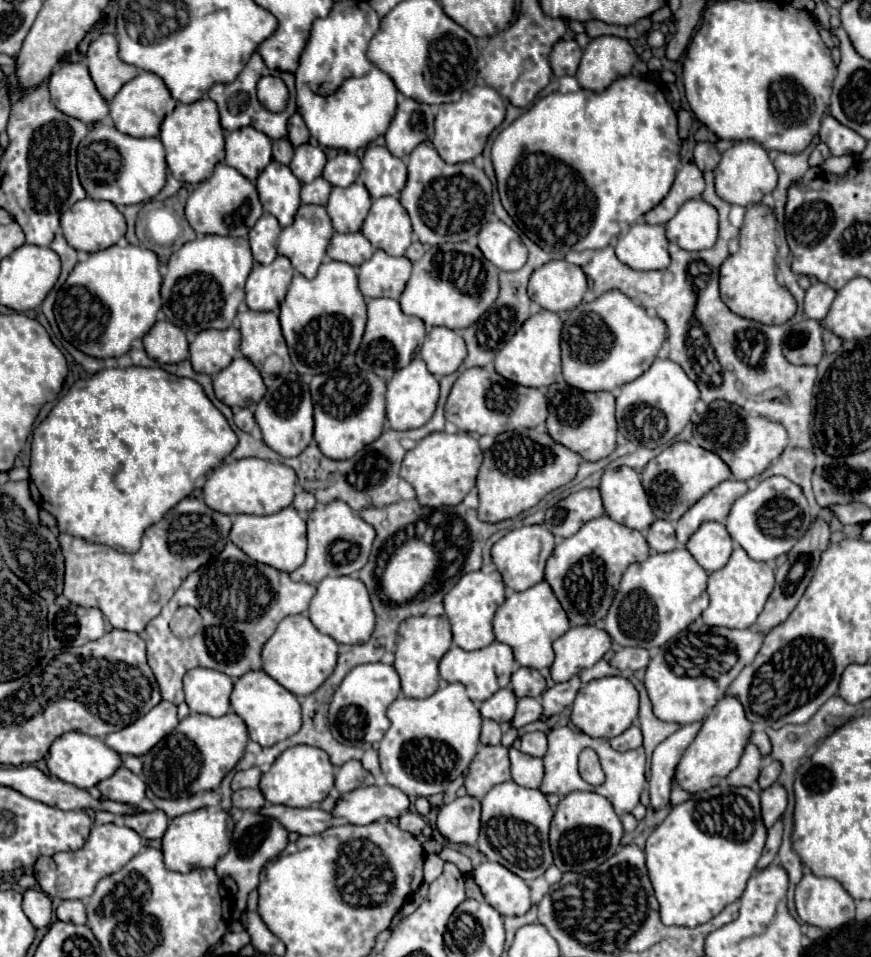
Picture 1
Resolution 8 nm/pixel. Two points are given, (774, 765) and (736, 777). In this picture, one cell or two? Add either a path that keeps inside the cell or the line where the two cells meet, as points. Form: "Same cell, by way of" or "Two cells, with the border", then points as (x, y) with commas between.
Two cells, with the border (756, 786), (765, 760)

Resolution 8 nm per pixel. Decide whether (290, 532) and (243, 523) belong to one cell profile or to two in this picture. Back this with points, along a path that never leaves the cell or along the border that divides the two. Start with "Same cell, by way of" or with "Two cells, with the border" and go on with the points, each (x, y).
Same cell, by way of (266, 535)

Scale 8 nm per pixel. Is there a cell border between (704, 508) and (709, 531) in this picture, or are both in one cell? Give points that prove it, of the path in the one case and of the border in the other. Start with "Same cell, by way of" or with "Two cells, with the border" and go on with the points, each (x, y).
Two cells, with the border (685, 547), (690, 536), (704, 522), (716, 521), (725, 523)

